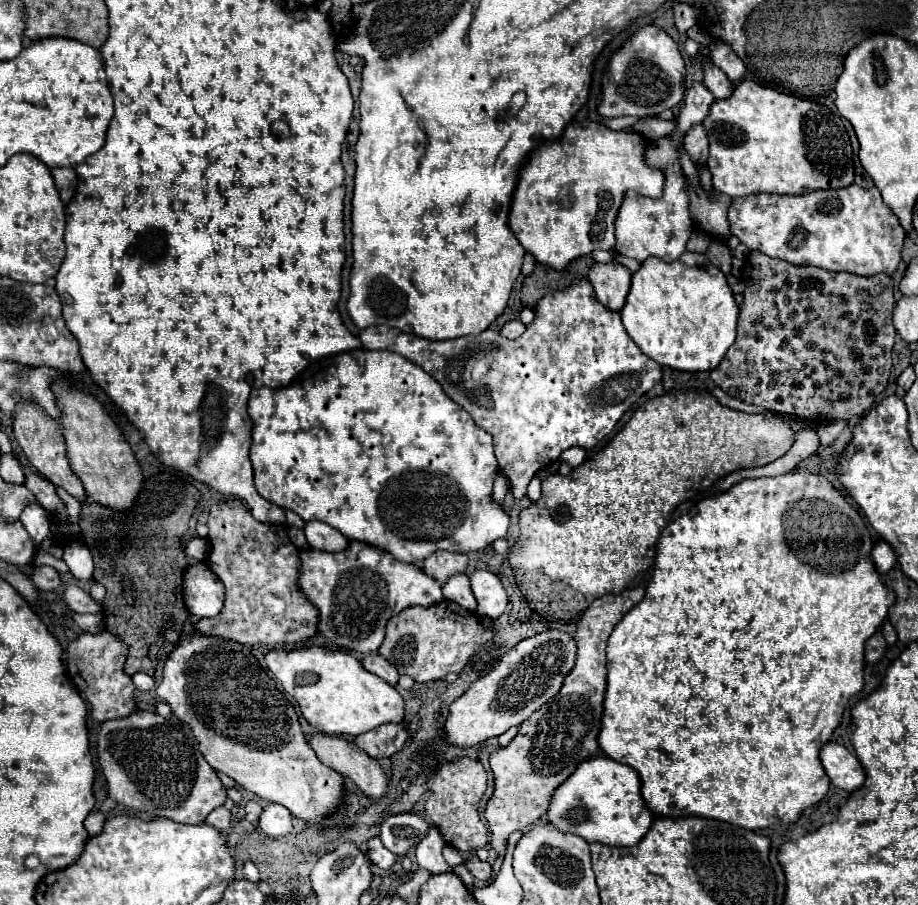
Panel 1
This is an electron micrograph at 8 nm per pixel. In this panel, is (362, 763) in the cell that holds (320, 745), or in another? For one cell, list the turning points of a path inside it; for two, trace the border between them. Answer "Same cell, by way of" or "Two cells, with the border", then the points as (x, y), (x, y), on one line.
Same cell, by way of (332, 756)

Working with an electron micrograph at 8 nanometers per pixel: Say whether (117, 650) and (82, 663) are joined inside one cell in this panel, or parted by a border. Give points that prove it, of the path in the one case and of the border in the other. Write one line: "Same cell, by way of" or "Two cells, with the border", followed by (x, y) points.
Same cell, by way of (91, 670)

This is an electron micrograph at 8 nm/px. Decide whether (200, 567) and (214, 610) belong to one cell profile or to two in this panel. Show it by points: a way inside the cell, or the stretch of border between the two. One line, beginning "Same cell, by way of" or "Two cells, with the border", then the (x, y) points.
Same cell, by way of (206, 589)

